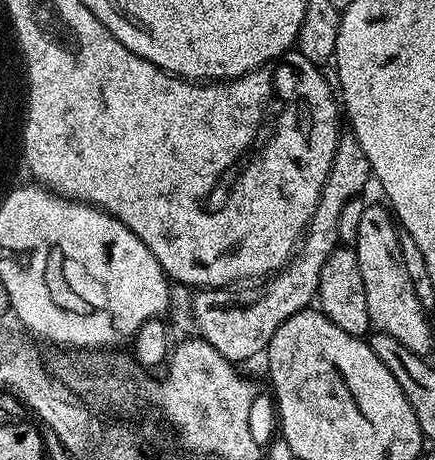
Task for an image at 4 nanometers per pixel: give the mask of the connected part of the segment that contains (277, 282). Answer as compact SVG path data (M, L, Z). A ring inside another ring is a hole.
M343 135L339 138L339 145L335 148L335 158L331 164L331 170L327 181L323 184L323 194L317 203L317 207L311 216L311 223L307 226L307 232L301 241L301 248L292 256L291 260L279 270L278 273L268 276L256 289L239 289L243 287L200 288L192 299L193 315L196 319L198 336L208 341L219 354L232 363L247 361L264 352L267 344L273 339L277 327L289 319L289 315L297 315L297 311L308 308L316 300L319 292L319 280L321 279L321 267L325 267L325 259L333 255L333 251L340 244L337 231L337 219L341 219L341 207L349 203L349 199L360 196L367 185L367 180L372 180L371 164L365 159L365 151L357 143L354 135Z

